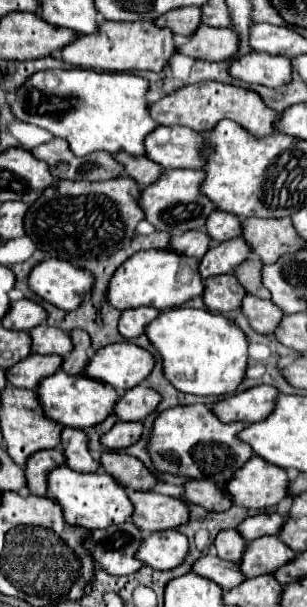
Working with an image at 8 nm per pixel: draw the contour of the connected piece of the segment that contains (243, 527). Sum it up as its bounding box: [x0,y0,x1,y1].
[237,512,285,542]

